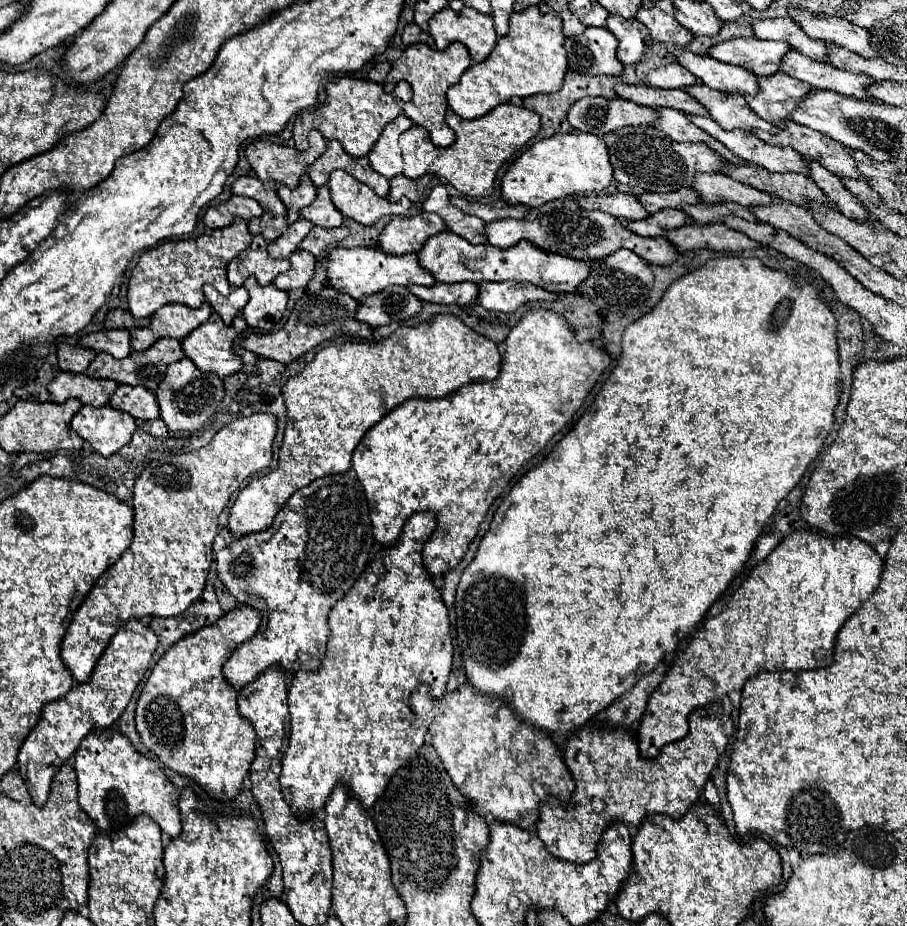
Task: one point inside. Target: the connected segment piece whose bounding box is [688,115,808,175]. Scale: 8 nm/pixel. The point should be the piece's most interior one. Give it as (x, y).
(745, 144)

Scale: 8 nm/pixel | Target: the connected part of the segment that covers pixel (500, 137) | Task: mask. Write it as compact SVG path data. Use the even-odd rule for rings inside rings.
M502 103L502 105L494 107L490 113L486 113L484 117L472 119L472 121L464 121L462 117L452 113L446 117L446 125L456 133L456 141L450 147L436 147L430 141L428 131L418 125L412 125L404 135L400 135L400 149L402 149L402 157L404 157L404 175L408 179L418 179L424 173L434 173L434 175L444 177L446 181L458 181L458 191L468 197L488 197L494 189L492 181L494 181L498 169L502 167L502 163L506 159L510 159L516 149L522 149L530 139L536 137L538 129L540 129L540 117L536 113L530 113L524 107L518 107L512 103Z

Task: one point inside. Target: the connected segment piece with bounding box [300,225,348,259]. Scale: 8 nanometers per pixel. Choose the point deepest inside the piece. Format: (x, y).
(318, 241)

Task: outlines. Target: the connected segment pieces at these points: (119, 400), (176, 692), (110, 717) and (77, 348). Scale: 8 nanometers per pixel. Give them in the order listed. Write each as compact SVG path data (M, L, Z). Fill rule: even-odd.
M118 385L118 389L110 397L110 407L118 411L126 411L138 421L152 421L160 417L160 409L154 393L140 385L138 387Z
M238 605L232 613L224 613L220 621L198 629L196 633L188 633L176 645L172 645L152 669L148 681L142 687L138 707L136 707L136 729L144 741L144 745L172 771L192 777L198 781L204 791L220 801L230 799L230 795L238 795L244 785L244 777L250 771L250 763L254 761L256 747L256 731L248 719L238 713L236 697L238 689L228 685L222 675L222 665L232 655L232 651L250 639L260 625L260 613L250 609L248 605Z
M140 619L124 623L98 659L88 683L74 683L70 693L42 707L40 723L36 723L36 727L28 733L18 753L18 771L24 777L28 793L36 805L44 805L50 795L50 783L56 767L76 753L80 741L94 729L114 725L114 721L124 713L136 685L148 671L156 645L156 633L152 633L152 629L148 629L148 625L144 625Z
M60 343L58 345L58 365L62 371L68 373L84 373L88 363L96 357L96 351L82 347L82 345L70 345Z

